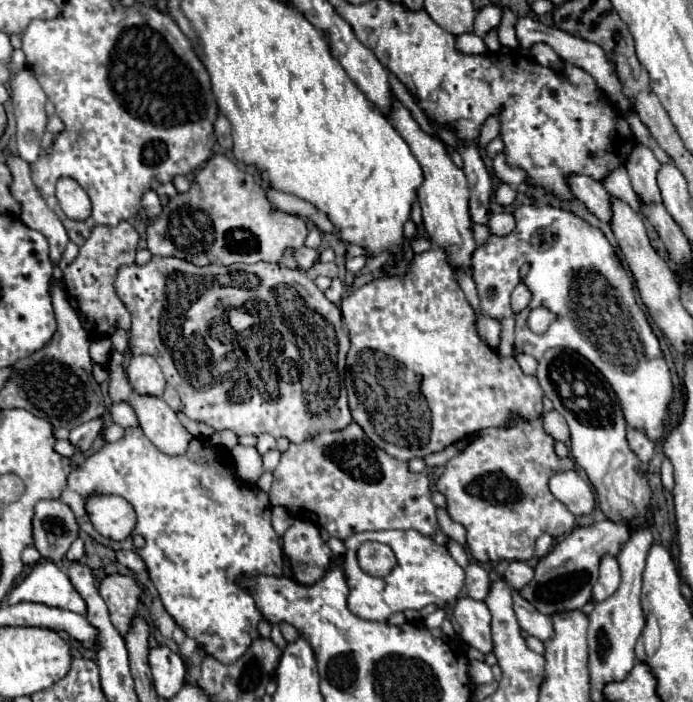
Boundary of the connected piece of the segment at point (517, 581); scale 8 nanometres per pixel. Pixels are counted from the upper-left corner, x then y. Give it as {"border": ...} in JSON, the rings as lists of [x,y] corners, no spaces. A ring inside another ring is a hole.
{"border":[[[511,561],[507,571],[505,571],[505,581],[513,587],[513,589],[523,589],[531,579],[533,579],[535,571],[529,563],[525,561]]]}

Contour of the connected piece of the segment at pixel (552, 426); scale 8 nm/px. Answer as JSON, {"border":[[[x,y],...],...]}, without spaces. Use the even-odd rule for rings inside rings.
{"border":[[[549,411],[543,415],[545,421],[545,431],[555,439],[555,441],[569,441],[569,427],[565,419],[557,411]]]}

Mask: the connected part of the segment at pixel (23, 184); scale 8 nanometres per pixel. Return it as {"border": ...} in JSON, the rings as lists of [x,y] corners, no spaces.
{"border":[[[11,157],[11,159],[7,159],[7,165],[13,173],[13,185],[11,185],[13,197],[21,203],[19,219],[27,227],[41,231],[47,237],[49,249],[51,249],[51,261],[53,261],[53,265],[57,265],[61,261],[61,255],[69,241],[67,231],[65,231],[63,223],[59,221],[59,217],[45,205],[39,191],[35,189],[33,181],[31,181],[29,163],[25,163],[19,157]]]}

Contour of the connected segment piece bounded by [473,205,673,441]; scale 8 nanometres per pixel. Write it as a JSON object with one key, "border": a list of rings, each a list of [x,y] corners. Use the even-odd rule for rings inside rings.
{"border":[[[523,205],[513,215],[517,221],[517,227],[511,235],[507,237],[491,235],[489,241],[485,245],[479,245],[473,253],[473,279],[481,297],[483,313],[493,319],[503,319],[503,317],[515,319],[515,351],[517,353],[527,353],[535,359],[541,359],[543,353],[551,347],[569,347],[581,353],[609,381],[611,389],[615,391],[621,403],[627,427],[641,431],[651,441],[663,441],[665,415],[673,399],[671,371],[663,357],[659,339],[655,337],[645,313],[637,305],[637,299],[633,293],[633,281],[629,273],[623,269],[619,257],[615,255],[615,249],[611,247],[611,243],[605,239],[605,235],[599,229],[591,227],[587,221],[563,209],[555,209],[547,205]],[[523,263],[531,265],[525,279],[521,279],[521,273],[519,273]],[[519,283],[525,283],[529,287],[531,303],[521,313],[513,313],[511,293]],[[535,307],[547,307],[551,313],[557,313],[559,317],[555,323],[549,325],[549,329],[543,335],[537,335],[527,327],[527,315]]]}

